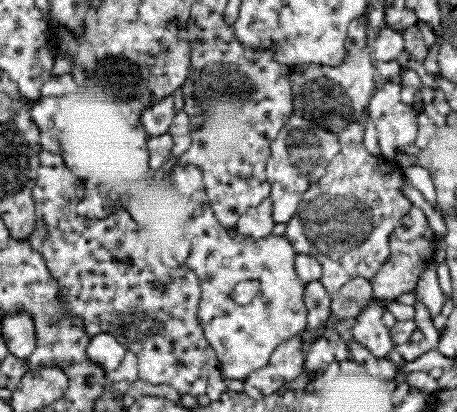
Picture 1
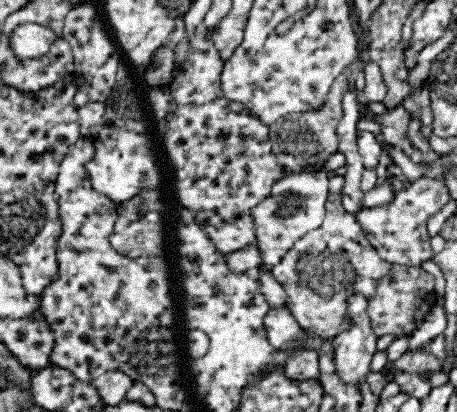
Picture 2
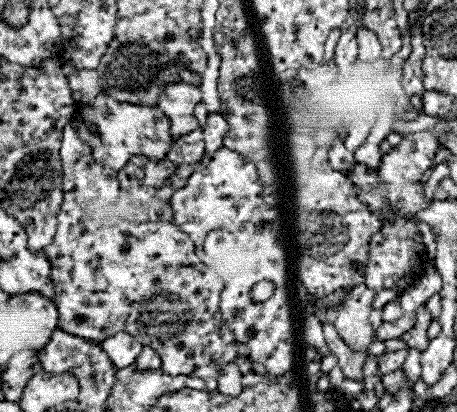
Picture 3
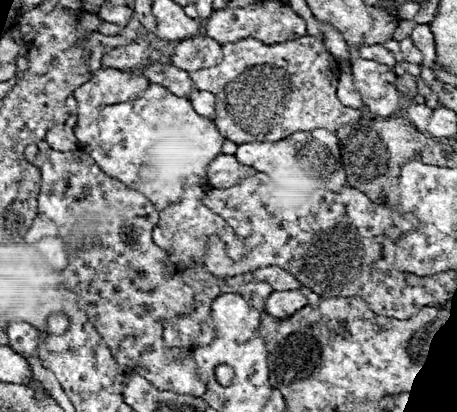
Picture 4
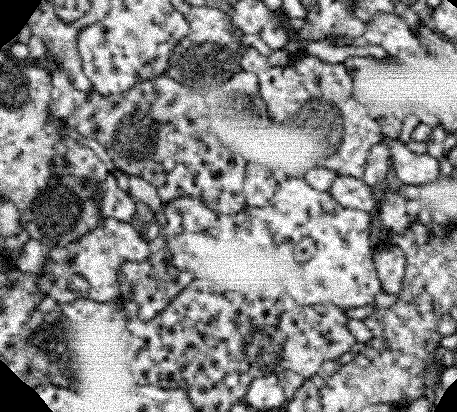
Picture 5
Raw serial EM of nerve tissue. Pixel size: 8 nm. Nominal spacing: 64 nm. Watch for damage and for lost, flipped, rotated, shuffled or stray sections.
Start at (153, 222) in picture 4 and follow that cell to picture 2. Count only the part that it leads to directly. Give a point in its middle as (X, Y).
(113, 314)

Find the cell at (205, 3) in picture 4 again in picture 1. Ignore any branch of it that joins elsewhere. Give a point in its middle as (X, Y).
(402, 313)

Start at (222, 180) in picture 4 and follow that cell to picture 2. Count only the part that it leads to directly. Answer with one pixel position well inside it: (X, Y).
(250, 257)

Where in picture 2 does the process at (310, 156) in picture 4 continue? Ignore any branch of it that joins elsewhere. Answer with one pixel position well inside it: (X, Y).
(297, 204)

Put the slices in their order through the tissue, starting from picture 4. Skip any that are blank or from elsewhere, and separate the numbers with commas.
4, 1, 5, 3, 2

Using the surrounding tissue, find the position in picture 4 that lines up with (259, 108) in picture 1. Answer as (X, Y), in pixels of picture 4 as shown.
(332, 215)

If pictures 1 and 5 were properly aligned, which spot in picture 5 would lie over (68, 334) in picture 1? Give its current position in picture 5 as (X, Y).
(228, 408)

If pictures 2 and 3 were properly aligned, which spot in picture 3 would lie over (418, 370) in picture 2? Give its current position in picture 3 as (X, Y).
(418, 326)

